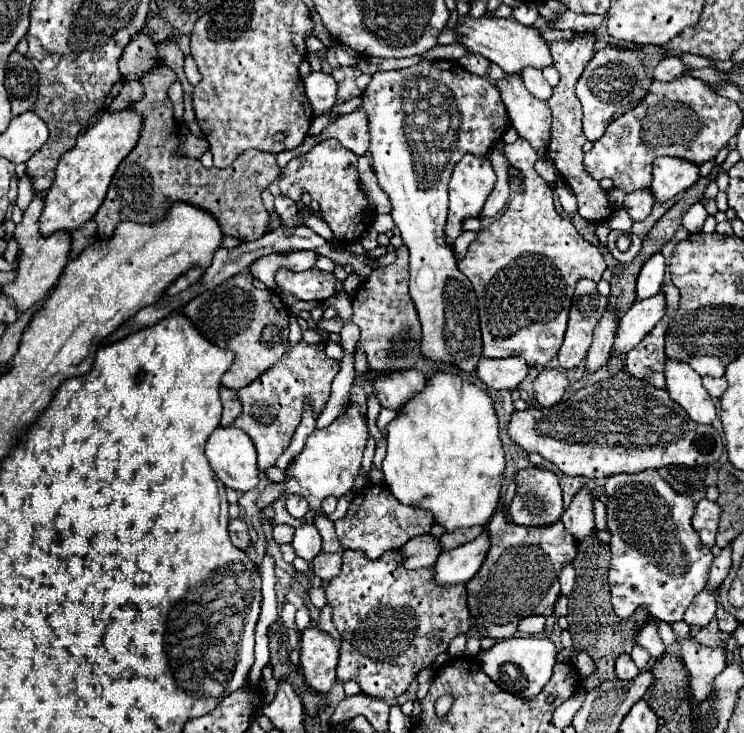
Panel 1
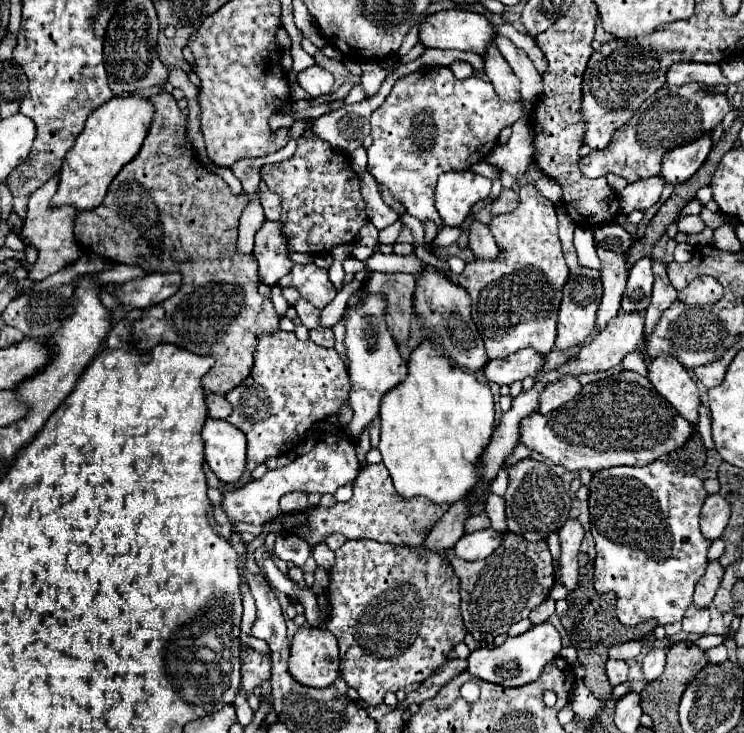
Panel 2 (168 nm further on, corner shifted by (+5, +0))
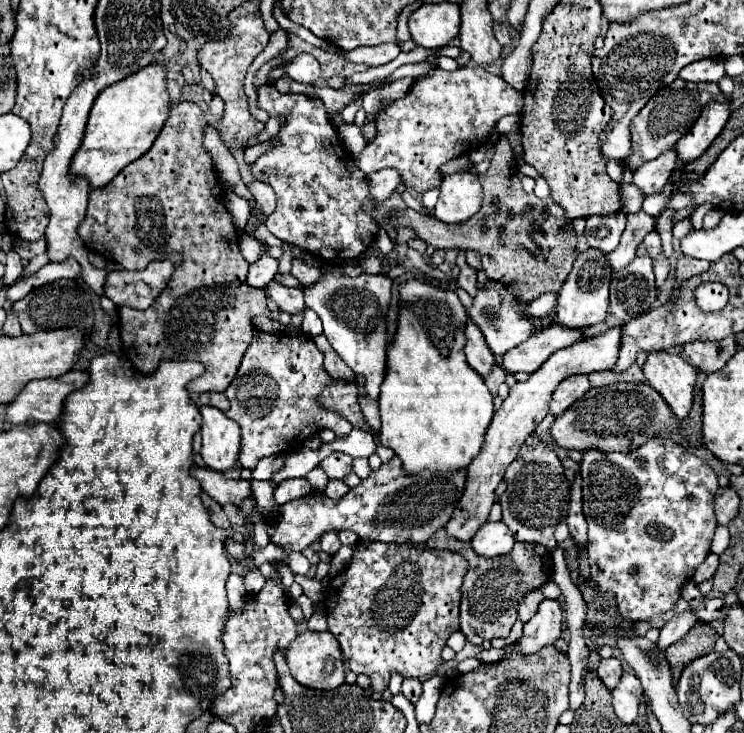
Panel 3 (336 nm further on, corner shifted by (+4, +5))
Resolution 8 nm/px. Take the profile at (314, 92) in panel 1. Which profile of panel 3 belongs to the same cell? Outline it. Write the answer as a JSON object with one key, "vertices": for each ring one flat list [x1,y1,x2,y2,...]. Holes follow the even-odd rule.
{"vertices":[[299,54,285,66,285,72,301,84,313,84,319,78,319,62,311,54]]}

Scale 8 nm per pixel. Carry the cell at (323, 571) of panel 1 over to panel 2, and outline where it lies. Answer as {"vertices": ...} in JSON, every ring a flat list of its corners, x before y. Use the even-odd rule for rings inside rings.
{"vertices":[[318,543,314,549,312,549,312,557,316,561,318,567,324,567,326,571,332,567,334,563,334,551,330,551,324,543]]}

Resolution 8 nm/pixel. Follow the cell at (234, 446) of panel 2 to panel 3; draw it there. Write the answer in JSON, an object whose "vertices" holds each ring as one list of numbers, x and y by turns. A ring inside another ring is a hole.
{"vertices":[[201,406,199,412,203,416,201,458,211,470,225,472,239,458,241,428,237,422,233,422,213,406]]}

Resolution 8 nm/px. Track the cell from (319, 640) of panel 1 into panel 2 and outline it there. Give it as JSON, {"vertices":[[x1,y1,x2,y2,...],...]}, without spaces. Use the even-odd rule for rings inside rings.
{"vertices":[[300,627,290,645,288,671,308,687,328,687,338,677,338,643,328,629]]}

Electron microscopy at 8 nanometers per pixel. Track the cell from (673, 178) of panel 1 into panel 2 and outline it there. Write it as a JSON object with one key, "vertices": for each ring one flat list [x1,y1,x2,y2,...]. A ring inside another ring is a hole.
{"vertices":[[704,135,696,143,690,143,688,147,676,147,668,151,668,155,664,155,662,159,660,177,672,185,688,181,706,161,710,149,712,149,710,135]]}

